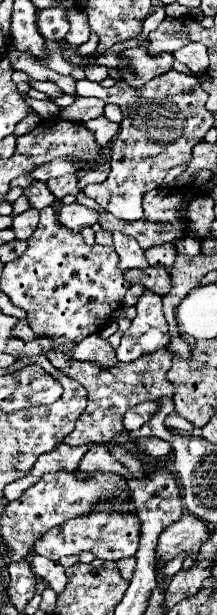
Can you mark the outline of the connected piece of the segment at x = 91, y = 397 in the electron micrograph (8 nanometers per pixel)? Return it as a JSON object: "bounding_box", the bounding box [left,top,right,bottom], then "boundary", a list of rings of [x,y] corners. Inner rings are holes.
{"bounding_box":[46,348,174,446],"boundary":[[[166,348],[146,354],[130,364],[118,364],[114,368],[102,368],[92,362],[78,362],[78,360],[72,360],[68,354],[54,352],[54,350],[46,352],[46,358],[60,372],[64,372],[66,376],[72,376],[88,390],[88,406],[84,414],[78,418],[76,428],[64,438],[64,442],[70,446],[80,446],[86,442],[94,442],[94,444],[110,442],[118,438],[120,434],[124,434],[122,420],[124,420],[124,412],[130,406],[146,402],[146,400],[160,400],[160,398],[174,396],[174,384],[166,378],[166,372],[170,370],[174,356]]]}

